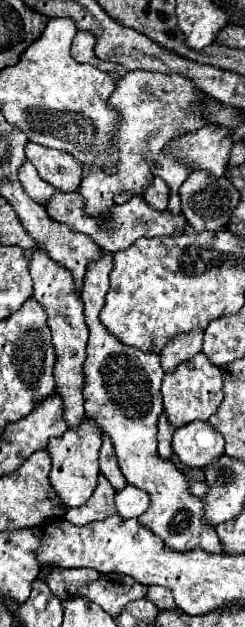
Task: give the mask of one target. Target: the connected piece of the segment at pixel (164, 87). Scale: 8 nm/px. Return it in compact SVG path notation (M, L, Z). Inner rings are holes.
M128 71L122 81L116 85L114 93L108 99L108 105L118 111L120 123L120 159L114 163L114 171L108 173L102 163L94 163L90 171L82 177L80 195L84 197L84 211L88 217L96 219L102 231L112 231L116 227L110 211L116 207L114 197L126 193L130 197L142 197L146 183L152 183L152 163L148 159L158 155L162 147L182 133L192 133L202 127L202 119L194 113L188 113L190 103L194 101L198 89L188 77L170 73L150 73L150 71Z

